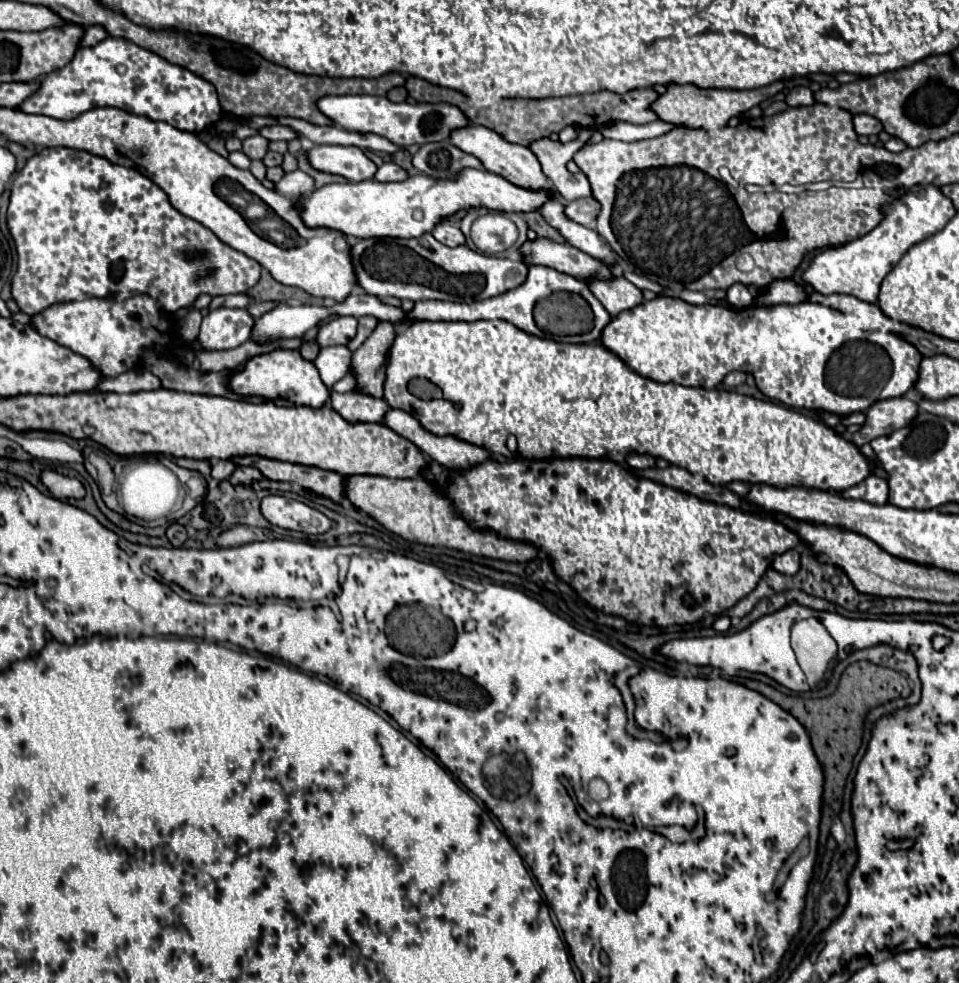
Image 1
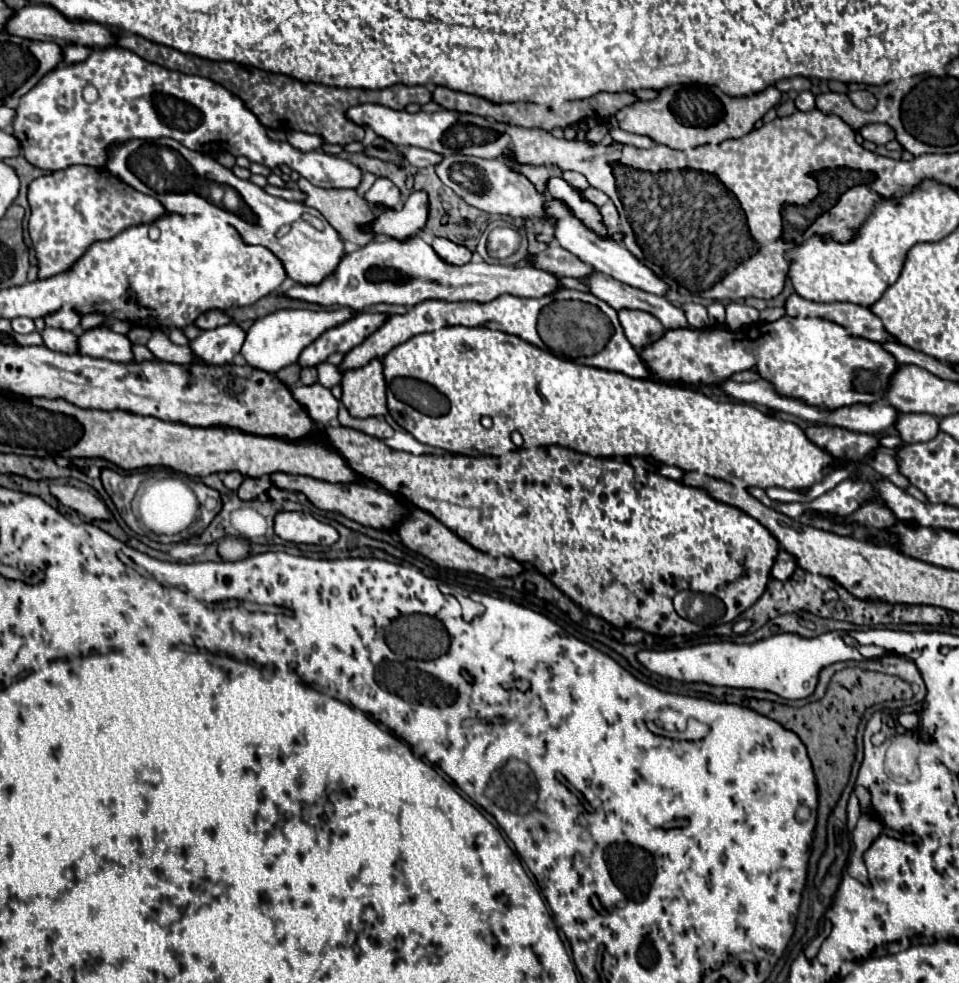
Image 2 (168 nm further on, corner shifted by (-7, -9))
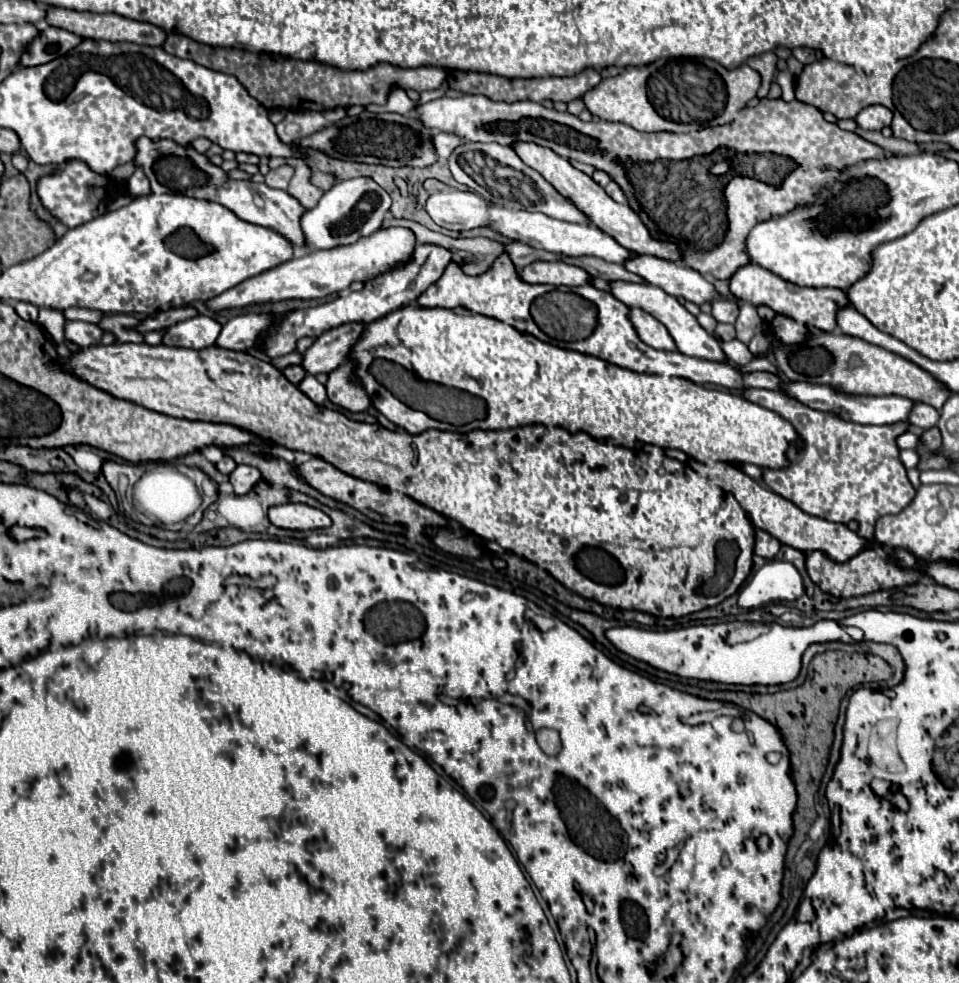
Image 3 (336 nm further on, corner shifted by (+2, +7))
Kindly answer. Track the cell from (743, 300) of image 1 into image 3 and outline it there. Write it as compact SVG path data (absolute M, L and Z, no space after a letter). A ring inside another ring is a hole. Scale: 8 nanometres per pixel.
M716 300L712 304L712 316L716 318L716 322L728 322L728 324L734 324L736 318L738 318L738 304L732 302L732 300Z

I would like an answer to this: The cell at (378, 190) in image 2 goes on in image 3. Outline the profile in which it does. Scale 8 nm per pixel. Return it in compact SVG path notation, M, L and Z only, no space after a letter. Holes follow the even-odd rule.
M352 178L352 180L340 182L340 184L332 186L328 192L324 192L314 208L310 208L302 214L300 224L302 224L302 234L306 236L304 246L312 248L312 250L330 250L336 246L354 244L360 238L374 234L382 226L388 210L390 210L390 194L384 188L380 188L374 180ZM368 196L376 196L372 212L358 212L358 202Z

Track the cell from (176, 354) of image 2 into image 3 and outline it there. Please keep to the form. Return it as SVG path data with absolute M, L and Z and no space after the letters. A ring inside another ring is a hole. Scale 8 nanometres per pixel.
M106 314L98 322L104 332L112 332L116 342L142 342L142 334L132 332L130 326L136 326L140 320L130 314Z

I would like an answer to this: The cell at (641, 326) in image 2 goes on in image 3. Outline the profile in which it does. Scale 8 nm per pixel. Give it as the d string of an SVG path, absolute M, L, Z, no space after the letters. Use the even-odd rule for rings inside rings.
M630 308L630 320L634 322L634 328L636 328L640 340L646 342L648 346L652 346L656 350L666 350L666 352L676 350L676 344L674 344L672 336L666 332L666 326L662 322L654 320L650 314L642 312L640 308Z

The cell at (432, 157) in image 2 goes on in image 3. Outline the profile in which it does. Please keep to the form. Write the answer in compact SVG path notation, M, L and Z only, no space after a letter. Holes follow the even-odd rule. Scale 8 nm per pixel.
M434 132L434 146L440 158L448 158L450 152L454 152L454 148L458 148L460 144L462 144L460 136L454 136L448 132Z

